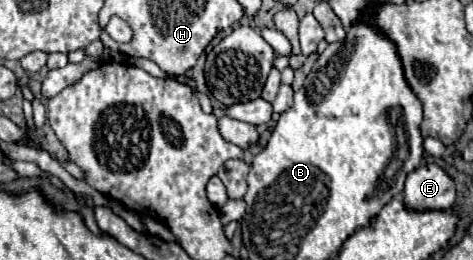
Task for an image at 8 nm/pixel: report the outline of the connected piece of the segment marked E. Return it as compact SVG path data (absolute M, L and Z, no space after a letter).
M435 163L407 175L403 201L411 209L449 209L455 203L455 181Z

